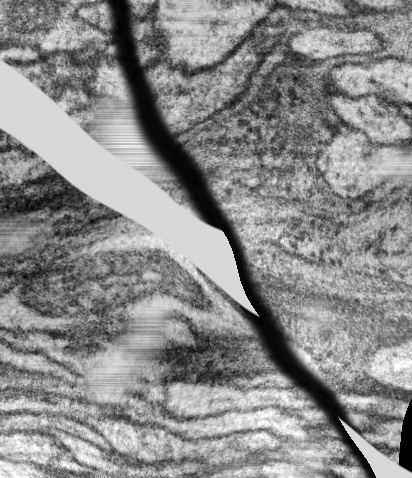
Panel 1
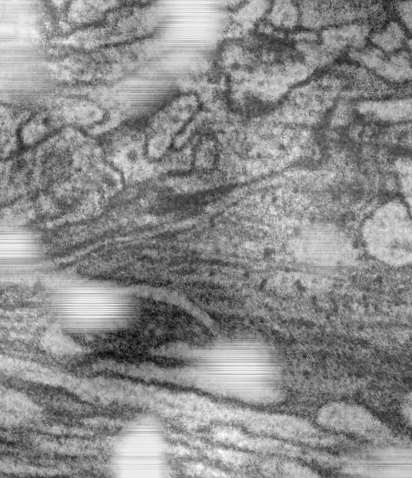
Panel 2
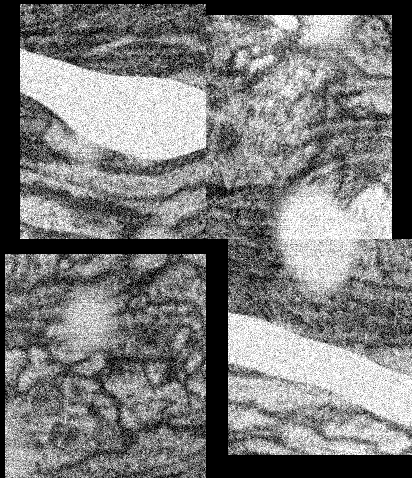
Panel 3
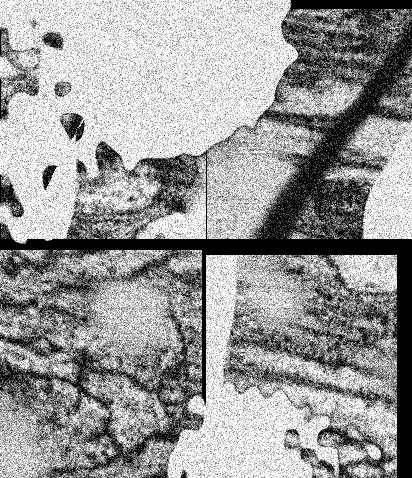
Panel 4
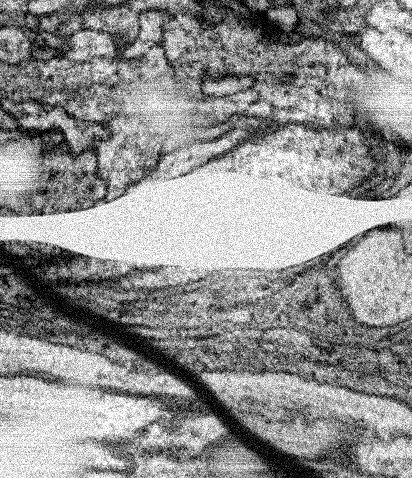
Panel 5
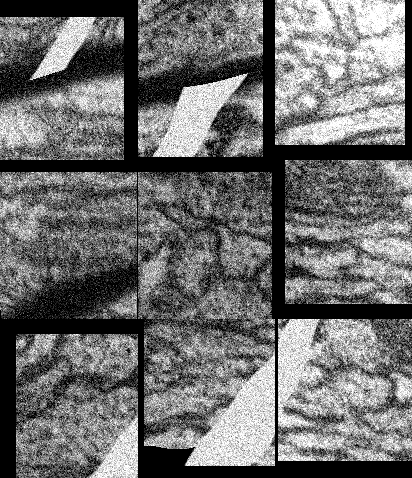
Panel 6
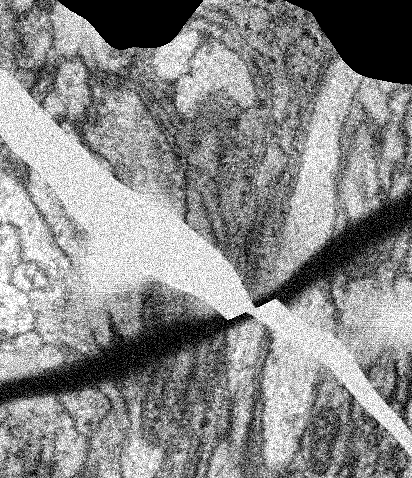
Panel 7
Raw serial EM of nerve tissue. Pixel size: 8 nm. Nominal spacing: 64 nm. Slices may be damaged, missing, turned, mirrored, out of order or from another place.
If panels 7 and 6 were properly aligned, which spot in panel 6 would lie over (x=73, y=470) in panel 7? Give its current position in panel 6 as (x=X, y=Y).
(x=150, y=312)

